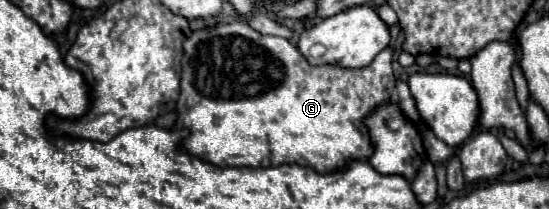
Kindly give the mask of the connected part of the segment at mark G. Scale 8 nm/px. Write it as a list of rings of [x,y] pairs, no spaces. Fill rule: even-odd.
[[[246,22],[216,24],[196,30],[184,42],[182,92],[178,98],[180,120],[176,128],[188,126],[190,136],[182,146],[196,158],[214,166],[310,166],[318,174],[346,170],[350,160],[368,160],[374,152],[364,120],[380,104],[396,100],[396,78],[392,74],[392,50],[382,50],[370,66],[348,70],[338,66],[312,66],[298,48],[280,36],[264,36]]]

